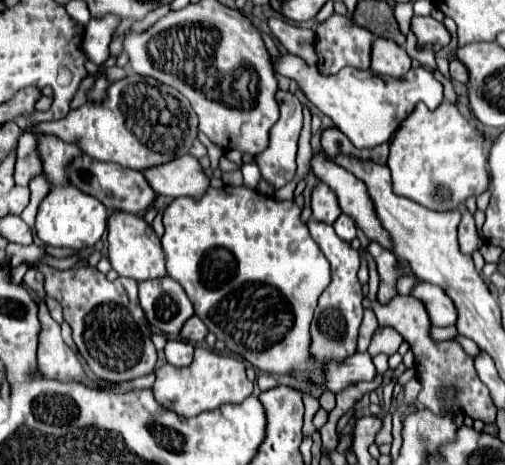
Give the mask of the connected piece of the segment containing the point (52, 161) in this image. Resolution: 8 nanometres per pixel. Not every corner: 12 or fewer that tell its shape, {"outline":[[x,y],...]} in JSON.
{"outline":[[53,134],[39,138],[43,176],[51,186],[69,184],[67,162],[83,154]]}

